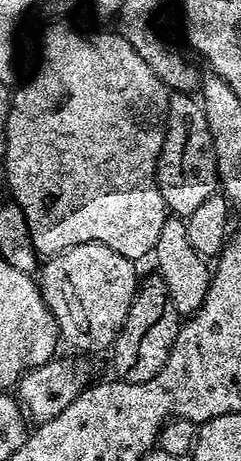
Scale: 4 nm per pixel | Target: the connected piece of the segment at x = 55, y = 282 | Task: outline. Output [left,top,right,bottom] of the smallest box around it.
[38,244,138,354]

